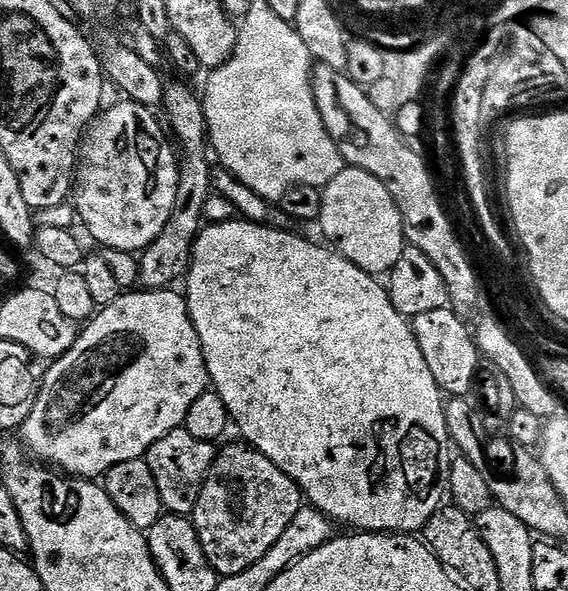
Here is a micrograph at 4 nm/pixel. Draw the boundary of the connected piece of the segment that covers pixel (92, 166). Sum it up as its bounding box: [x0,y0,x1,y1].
[74,99,178,253]

